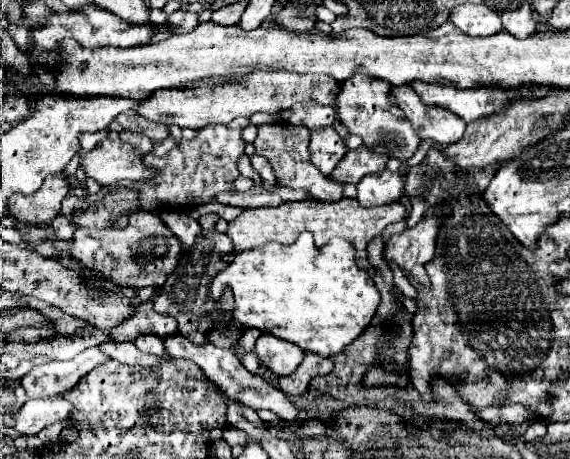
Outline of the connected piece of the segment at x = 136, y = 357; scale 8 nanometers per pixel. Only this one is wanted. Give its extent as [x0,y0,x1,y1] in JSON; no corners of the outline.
[101,343,171,367]

